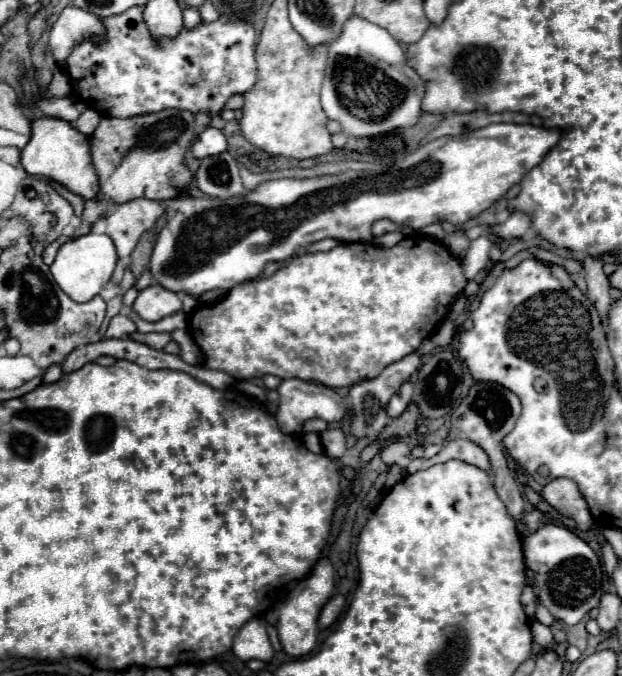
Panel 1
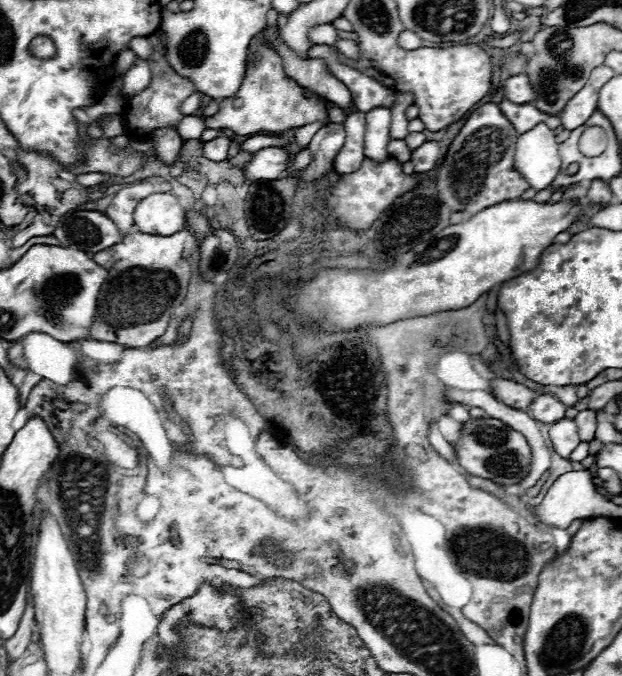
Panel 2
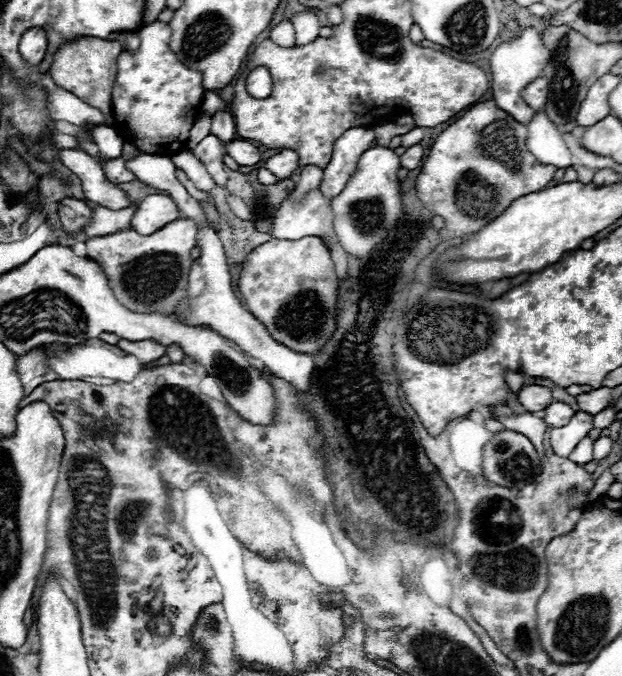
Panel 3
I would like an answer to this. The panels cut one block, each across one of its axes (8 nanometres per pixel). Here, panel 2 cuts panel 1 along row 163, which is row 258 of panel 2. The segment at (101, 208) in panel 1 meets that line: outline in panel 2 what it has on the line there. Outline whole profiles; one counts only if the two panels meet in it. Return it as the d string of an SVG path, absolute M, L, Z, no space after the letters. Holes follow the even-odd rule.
M188 230L170 236L136 232L126 234L116 246L94 254L94 260L108 268L108 280L100 290L96 320L90 330L92 338L140 348L152 344L166 332L174 308L178 308L186 298L192 276L192 268L182 256L188 236Z

